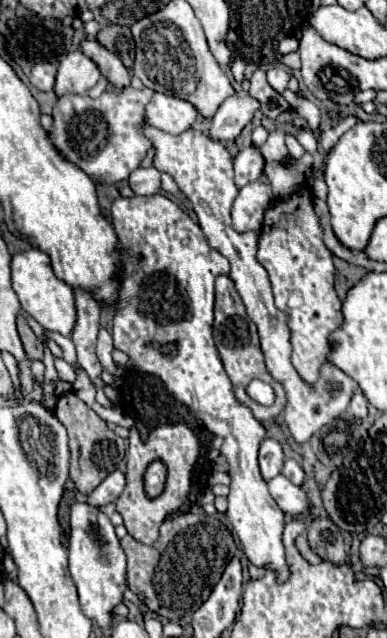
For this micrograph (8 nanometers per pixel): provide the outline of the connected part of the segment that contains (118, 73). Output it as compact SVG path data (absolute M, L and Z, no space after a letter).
M85 39L81 43L81 51L99 67L101 75L115 87L125 89L131 85L131 73L125 69L121 59L115 53L109 53L105 47L97 45L95 39Z

